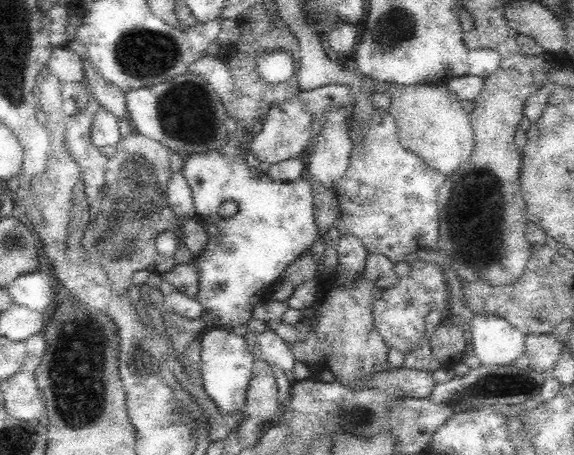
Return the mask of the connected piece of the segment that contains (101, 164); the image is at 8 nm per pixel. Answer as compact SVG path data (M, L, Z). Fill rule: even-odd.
M92 101L82 114L66 119L69 127L65 133L65 142L72 157L80 165L81 179L89 202L100 195L105 185L108 163L101 148L91 142L91 125L98 108L97 103Z

